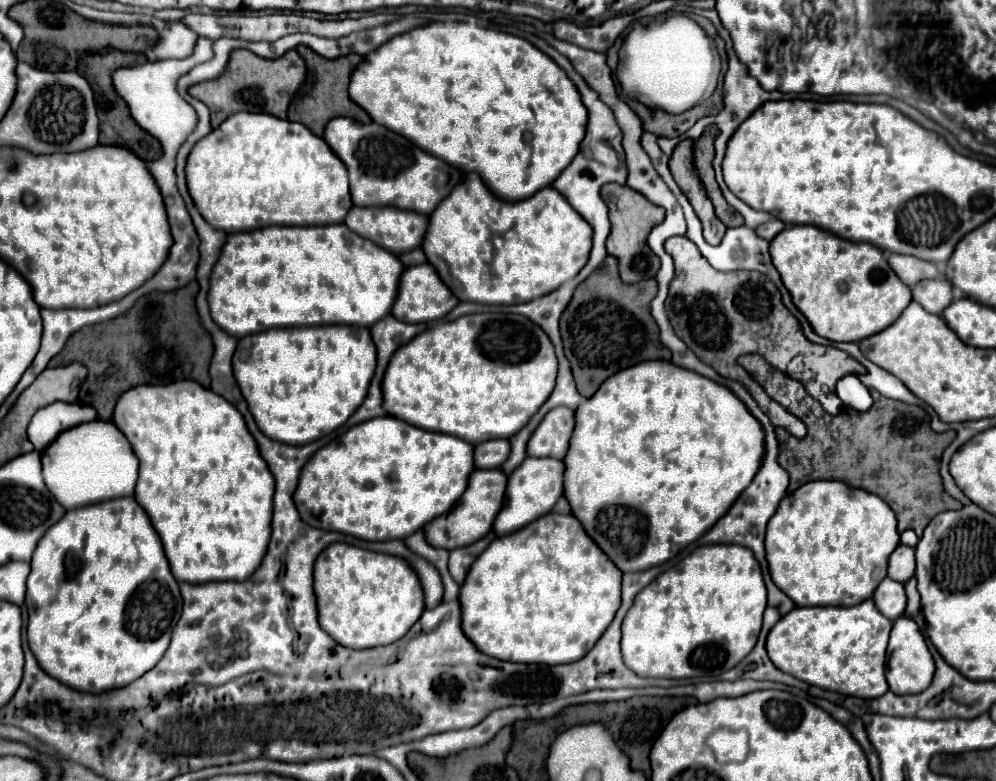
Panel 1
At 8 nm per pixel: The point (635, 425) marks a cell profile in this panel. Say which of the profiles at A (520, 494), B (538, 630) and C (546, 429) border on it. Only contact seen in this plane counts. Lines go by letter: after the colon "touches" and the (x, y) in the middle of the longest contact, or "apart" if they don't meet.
A: touches (563, 477)
B: touches (596, 543)
C: touches (571, 435)

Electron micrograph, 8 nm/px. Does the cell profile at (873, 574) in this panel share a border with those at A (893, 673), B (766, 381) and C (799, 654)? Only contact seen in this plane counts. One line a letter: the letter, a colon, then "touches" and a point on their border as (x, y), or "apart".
A: apart
B: touches (859, 488)
C: touches (832, 605)

